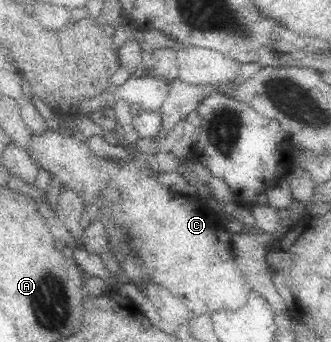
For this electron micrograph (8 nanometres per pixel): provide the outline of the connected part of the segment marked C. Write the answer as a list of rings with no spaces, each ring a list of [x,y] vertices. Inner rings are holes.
[[[47,131],[44,136],[31,135],[31,154],[39,167],[55,174],[64,187],[74,191],[86,209],[93,211],[107,234],[109,255],[117,263],[123,280],[142,289],[144,282],[165,287],[193,315],[211,315],[217,311],[237,311],[249,301],[249,285],[234,260],[231,233],[224,225],[219,209],[193,195],[174,193],[159,182],[158,173],[149,166],[146,157],[132,150],[129,158],[100,158],[93,154],[85,140],[78,135],[63,136]],[[110,185],[117,193],[116,200],[101,196],[101,189]]]

